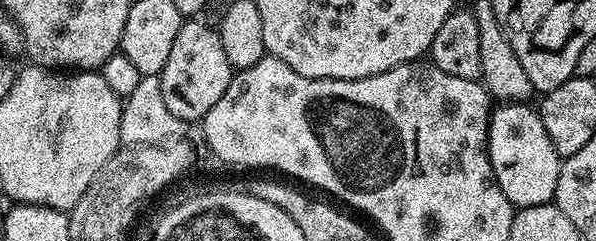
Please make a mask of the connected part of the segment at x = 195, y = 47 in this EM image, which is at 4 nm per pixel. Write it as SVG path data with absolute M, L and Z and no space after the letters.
M201 20L182 21L179 36L175 36L175 45L163 64L161 79L163 101L172 115L177 116L183 124L200 123L219 101L219 96L227 92L235 73L233 65L223 53L223 40L216 29L213 30Z

